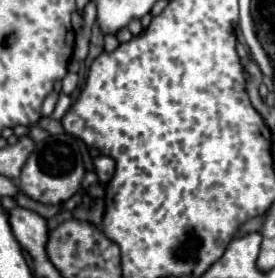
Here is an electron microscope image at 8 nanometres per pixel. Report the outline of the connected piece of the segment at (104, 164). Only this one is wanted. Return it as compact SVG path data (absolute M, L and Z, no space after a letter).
M96 157L94 159L94 171L96 171L100 183L106 185L112 179L114 169L116 169L116 165L114 165L114 161L110 157Z

